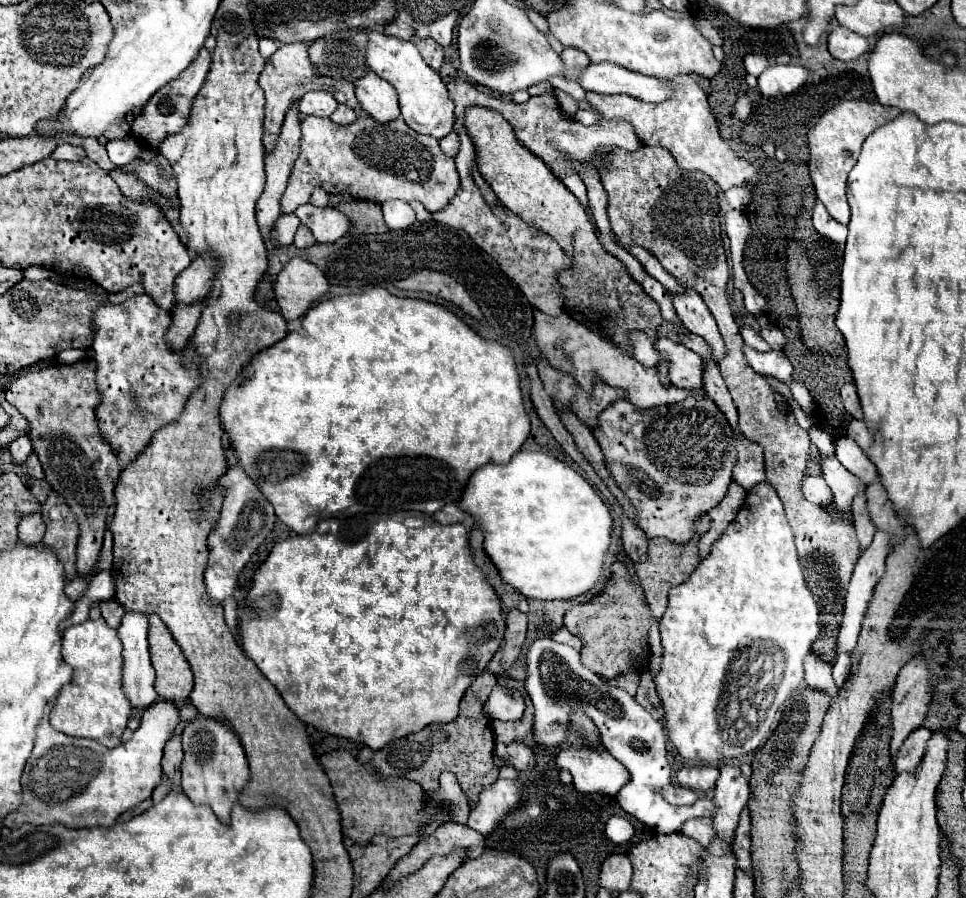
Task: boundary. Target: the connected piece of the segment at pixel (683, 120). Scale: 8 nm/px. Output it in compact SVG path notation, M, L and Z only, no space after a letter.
M687 74L673 78L673 84L675 84L675 96L661 104L645 104L641 100L633 100L627 94L605 96L605 94L597 94L597 92L587 92L587 102L591 104L593 110L597 110L605 118L629 120L643 144L661 146L661 148L669 150L673 154L673 158L677 160L679 168L699 170L699 172L711 176L723 192L755 178L757 168L751 162L735 156L735 152L721 140L715 116L707 104L707 96L699 88L699 84Z

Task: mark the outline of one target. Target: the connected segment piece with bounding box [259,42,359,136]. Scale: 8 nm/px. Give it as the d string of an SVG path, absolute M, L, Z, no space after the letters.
M302 42L294 43L289 46L281 46L267 62L261 76L259 76L259 86L265 90L265 118L263 118L263 128L267 132L273 132L275 136L281 132L283 126L283 118L287 108L291 106L293 100L301 98L305 92L309 90L331 90L335 100L339 104L347 104L349 108L357 110L359 108L359 100L355 96L355 86L353 84L333 84L329 78L323 78L317 74L317 68L309 62L307 56L307 46Z

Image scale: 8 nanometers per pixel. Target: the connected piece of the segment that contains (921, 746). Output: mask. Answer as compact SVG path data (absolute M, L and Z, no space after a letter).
M917 728L913 730L907 740L903 742L899 754L895 756L895 770L901 774L901 772L913 772L919 764L919 760L923 758L925 754L925 744L929 740L931 732L927 728Z

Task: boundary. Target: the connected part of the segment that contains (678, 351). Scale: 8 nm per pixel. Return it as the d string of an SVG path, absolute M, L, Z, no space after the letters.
M659 338L655 348L663 360L669 362L669 380L677 388L703 388L703 358L697 356L693 350L677 344L669 338Z

